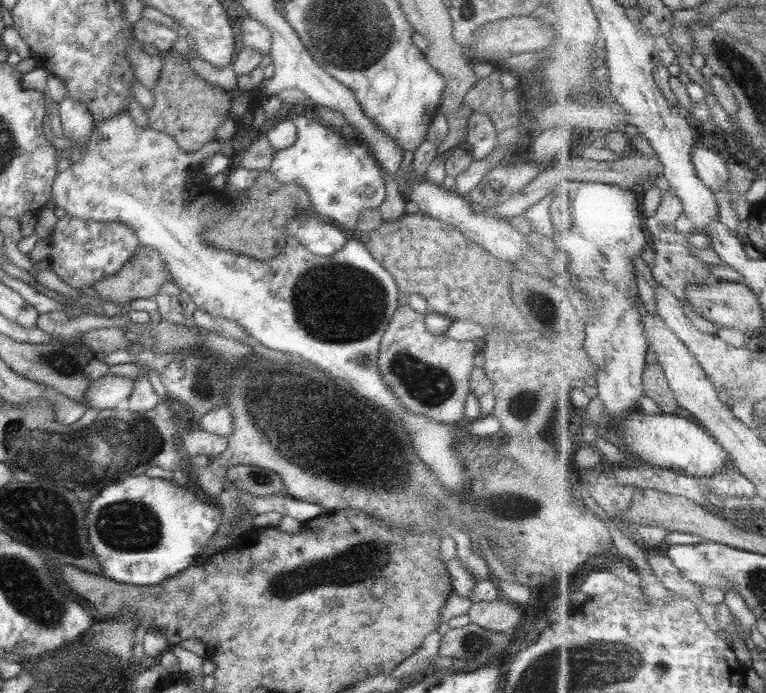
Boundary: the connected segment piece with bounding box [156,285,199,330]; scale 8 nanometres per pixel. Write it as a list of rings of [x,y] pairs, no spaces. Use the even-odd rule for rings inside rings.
[[[164,287],[157,292],[157,312],[161,321],[181,324],[187,329],[196,328],[191,320],[195,305],[187,299],[187,294],[179,296],[178,291],[172,287]]]

